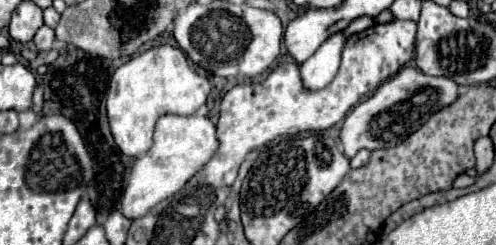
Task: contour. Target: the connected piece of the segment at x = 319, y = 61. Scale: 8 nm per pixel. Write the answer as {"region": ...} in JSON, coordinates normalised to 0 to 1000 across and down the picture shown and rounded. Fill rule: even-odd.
{"region":[[[669,139],[613,261],[605,261],[605,310],[617,367],[645,367],[677,310],[685,278],[685,220],[694,196],[694,139]]]}

